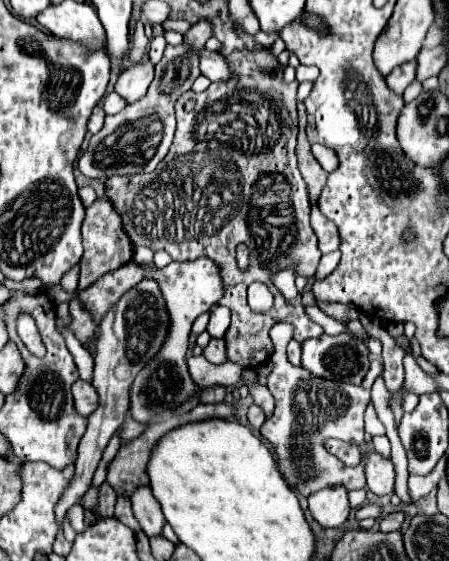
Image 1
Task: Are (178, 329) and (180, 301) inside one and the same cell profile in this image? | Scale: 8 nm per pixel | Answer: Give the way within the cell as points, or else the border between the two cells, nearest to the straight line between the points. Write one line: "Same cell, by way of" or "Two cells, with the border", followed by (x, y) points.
Same cell, by way of (179, 315)

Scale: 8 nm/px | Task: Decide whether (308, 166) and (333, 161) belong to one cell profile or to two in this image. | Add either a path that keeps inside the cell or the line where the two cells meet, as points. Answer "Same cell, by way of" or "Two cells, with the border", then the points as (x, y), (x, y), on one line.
Two cells, with the border (312, 145), (313, 156), (315, 156), (317, 162), (319, 162), (319, 164), (328, 173)

